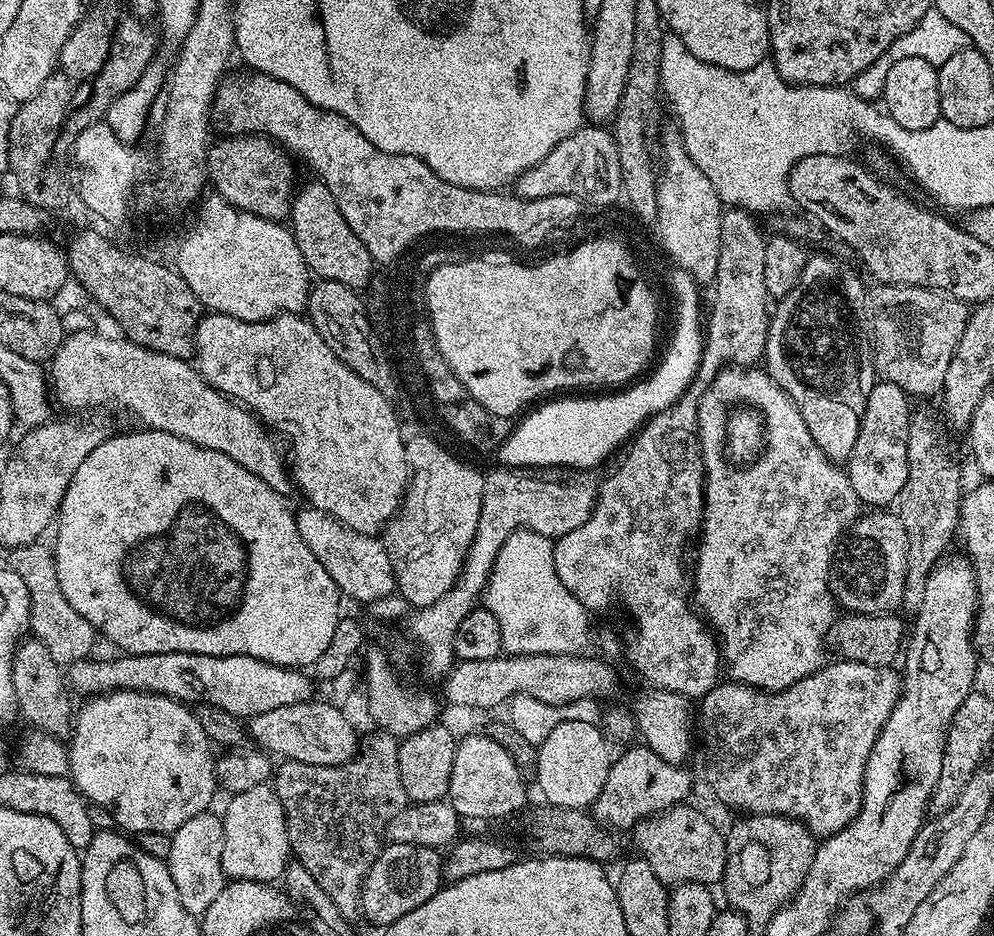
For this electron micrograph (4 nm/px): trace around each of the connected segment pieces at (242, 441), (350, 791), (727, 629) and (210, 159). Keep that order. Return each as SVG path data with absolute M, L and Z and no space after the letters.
M96 330L65 335L64 341L50 361L50 392L55 403L57 400L64 408L117 408L120 412L129 412L140 423L137 425L145 429L162 430L186 442L194 442L206 450L218 450L218 454L234 458L238 466L246 466L250 474L258 474L258 478L262 478L262 482L266 482L266 486L276 492L288 494L288 491L293 491L289 465L285 457L283 460L282 457L276 456L273 433L243 404L230 396L223 396L216 388L211 388L188 360L155 352L138 346L133 340L116 336L99 336Z
M374 732L373 736L365 740L363 737L359 741L355 757L345 764L314 766L297 760L286 760L274 772L274 787L278 802L282 802L282 810L286 814L288 846L295 863L306 866L306 870L314 874L314 882L318 882L318 886L330 894L334 906L338 906L338 910L342 910L342 914L349 918L361 911L360 887L364 884L370 866L374 866L378 858L388 824L410 803L406 790L402 790L402 774L398 774L400 740L388 732Z
M752 366L748 370L752 376L740 376L740 380L732 380L732 376L728 376L728 380L720 380L720 384L732 384L732 388L724 388L720 396L728 396L728 392L740 392L744 400L756 400L756 404L764 404L766 424L763 449L747 466L733 466L726 455L726 447L718 440L716 448L712 448L712 456L719 456L720 459L704 461L704 518L698 533L700 549L696 552L696 573L694 571L691 573L690 584L694 589L695 607L718 637L723 663L727 671L728 668L732 671L731 679L741 684L748 684L752 688L774 693L794 686L794 682L823 668L826 663L824 640L826 644L832 626L838 619L838 605L832 598L828 577L832 574L832 561L836 555L837 545L841 543L848 527L862 514L862 505L858 494L854 494L854 486L850 486L847 471L839 463L828 460L826 454L822 454L822 450L814 442L814 438L810 438L810 430L806 430L806 422L802 422L802 414L796 403L770 379L763 367Z
M245 134L242 136L224 136L220 138L220 141L213 143L211 147L207 149L206 152L206 167L208 169L208 179L210 181L211 187L213 188L215 195L222 197L227 204L233 204L238 210L243 212L249 212L255 216L264 216L267 220L275 220L277 222L283 221L285 217L289 215L290 205L292 203L292 197L294 195L294 183L292 184L292 179L295 178L296 172L292 169L292 164L288 159L290 159L289 153L285 151L281 145L273 142L269 137L263 134Z

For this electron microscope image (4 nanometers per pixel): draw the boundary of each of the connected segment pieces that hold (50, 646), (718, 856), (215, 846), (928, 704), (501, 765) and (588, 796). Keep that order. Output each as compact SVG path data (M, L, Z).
M37 542L11 549L7 555L7 568L14 570L14 574L18 574L22 582L26 582L26 590L32 599L31 635L38 642L42 642L42 646L46 646L50 658L54 658L61 666L89 659L93 655L92 647L95 646L96 640L98 641L98 633L90 626L90 622L86 622L86 618L82 618L82 614L78 614L66 602L66 596L62 594L56 578L53 549L49 545L47 548L44 542Z
M687 803L675 804L657 816L647 816L631 829L639 859L650 862L650 870L658 874L665 886L677 884L706 884L716 886L724 879L726 870L725 833L720 832L696 808Z
M209 810L190 818L190 822L182 822L176 832L171 833L168 844L166 863L170 870L170 878L174 878L174 886L178 890L178 898L182 898L182 906L190 910L190 914L200 918L209 909L210 902L221 894L226 885L226 877L222 870L222 830L224 821L215 811Z
M963 555L941 559L930 578L926 582L926 594L915 613L916 621L910 624L910 635L902 652L902 687L900 697L886 718L886 726L878 734L874 742L874 750L870 750L866 770L864 771L864 789L862 802L856 816L868 820L882 818L886 806L890 806L890 816L882 828L884 832L894 832L894 838L902 838L902 842L913 843L918 830L930 812L932 791L938 782L938 774L942 774L942 758L946 746L946 734L950 722L954 718L954 710L962 706L962 702L973 691L976 680L976 664L978 657L972 642L972 628L976 624L976 575L971 564Z
M487 734L468 736L465 740L463 737L456 746L446 799L465 821L496 820L523 806L524 780L518 766L514 766L514 758L510 758L496 740L491 740Z
M572 719L554 726L537 747L534 779L546 798L545 803L557 808L584 810L591 807L602 792L609 773L612 753L607 743L609 741L597 723Z

